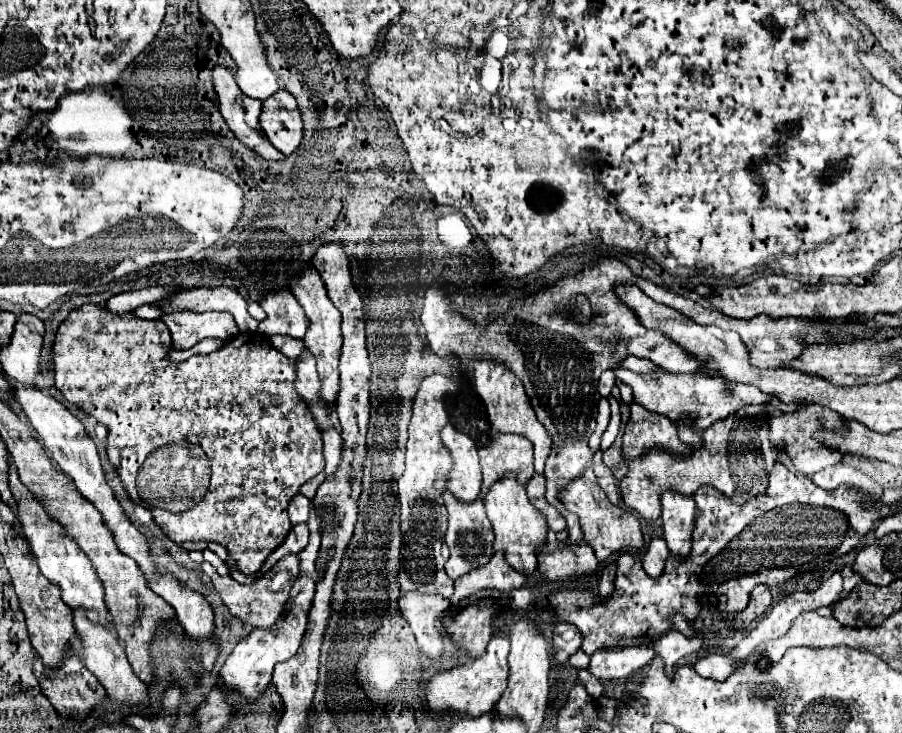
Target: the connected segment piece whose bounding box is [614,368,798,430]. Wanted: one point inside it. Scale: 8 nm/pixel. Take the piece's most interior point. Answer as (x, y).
(706, 399)

